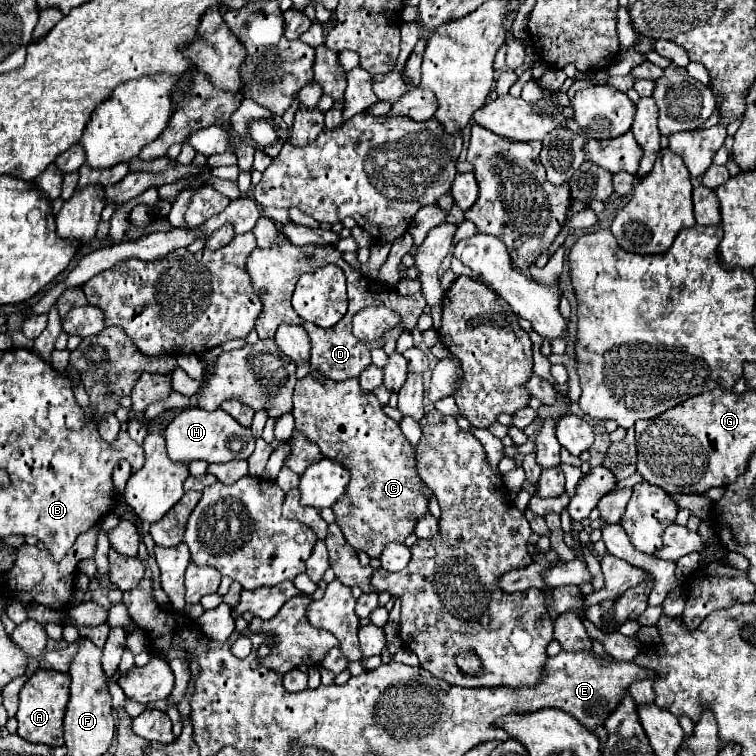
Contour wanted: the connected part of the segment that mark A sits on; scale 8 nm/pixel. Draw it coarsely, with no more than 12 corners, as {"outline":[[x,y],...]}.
{"outline":[[37,669],[19,693],[17,735],[63,745],[69,675]]}

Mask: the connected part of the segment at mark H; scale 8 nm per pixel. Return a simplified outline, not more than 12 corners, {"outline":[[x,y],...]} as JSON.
{"outline":[[183,409],[167,425],[169,459],[225,463],[255,449],[223,409]]}

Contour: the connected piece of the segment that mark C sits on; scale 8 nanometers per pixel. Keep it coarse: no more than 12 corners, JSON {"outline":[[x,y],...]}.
{"outline":[[357,379],[295,385],[293,417],[351,471],[333,509],[379,557],[429,513],[413,445]]}

